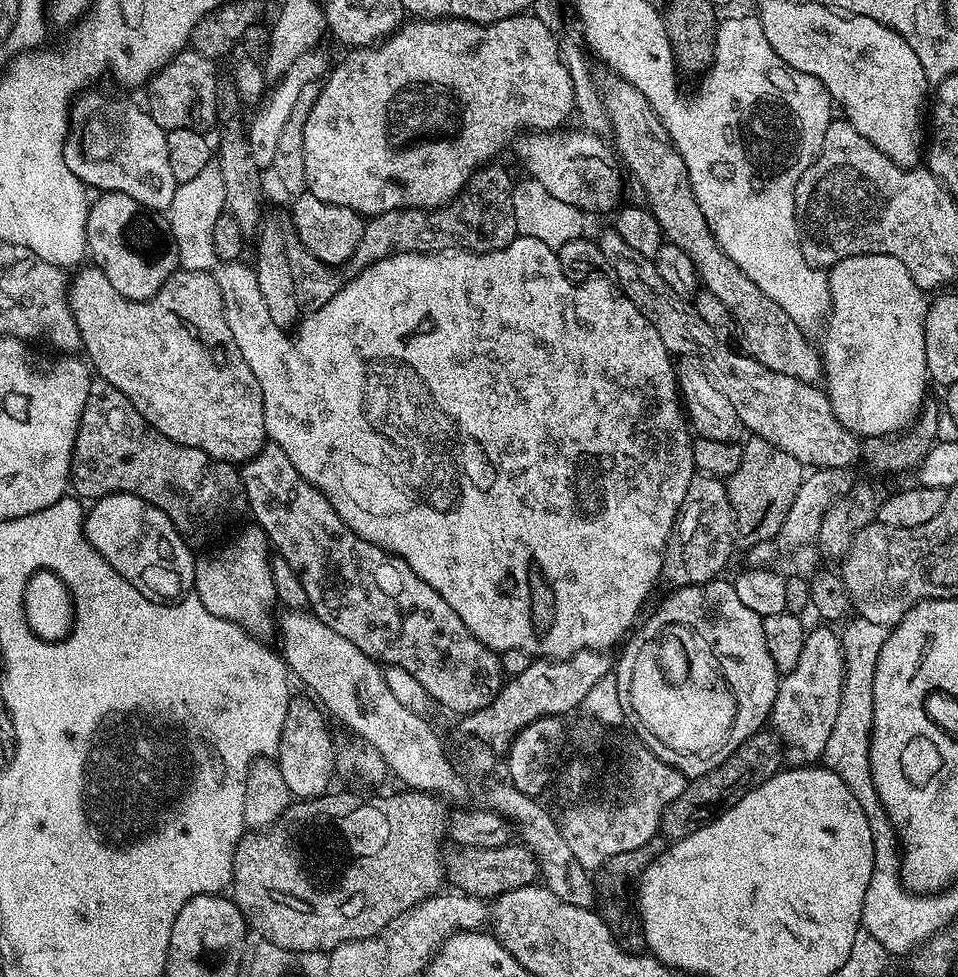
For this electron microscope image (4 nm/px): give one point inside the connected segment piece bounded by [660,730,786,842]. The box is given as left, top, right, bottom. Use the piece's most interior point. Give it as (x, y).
(707, 796)

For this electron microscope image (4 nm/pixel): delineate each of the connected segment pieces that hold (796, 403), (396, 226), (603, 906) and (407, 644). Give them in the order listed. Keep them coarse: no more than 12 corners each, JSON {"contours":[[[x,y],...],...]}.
{"contours":[[[618,233],[598,236],[621,292],[669,353],[697,356],[755,439],[847,469],[859,436],[827,393],[719,344]],[[485,166],[446,208],[371,217],[341,268],[288,240],[294,294],[318,310],[371,264],[407,252],[499,252],[514,180]],[[663,839],[614,854],[594,872],[599,911],[616,945],[646,945],[634,899]],[[278,445],[239,473],[312,615],[455,714],[506,679]]]}

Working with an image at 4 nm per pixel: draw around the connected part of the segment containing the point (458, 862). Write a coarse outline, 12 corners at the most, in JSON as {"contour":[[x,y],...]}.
{"contour":[[520,842],[457,847],[451,887],[491,901],[537,883],[540,862]]}

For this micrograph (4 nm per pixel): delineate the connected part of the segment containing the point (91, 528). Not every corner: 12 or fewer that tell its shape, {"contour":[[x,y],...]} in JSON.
{"contour":[[115,492],[90,546],[147,600],[193,591],[197,559],[158,506]]}

